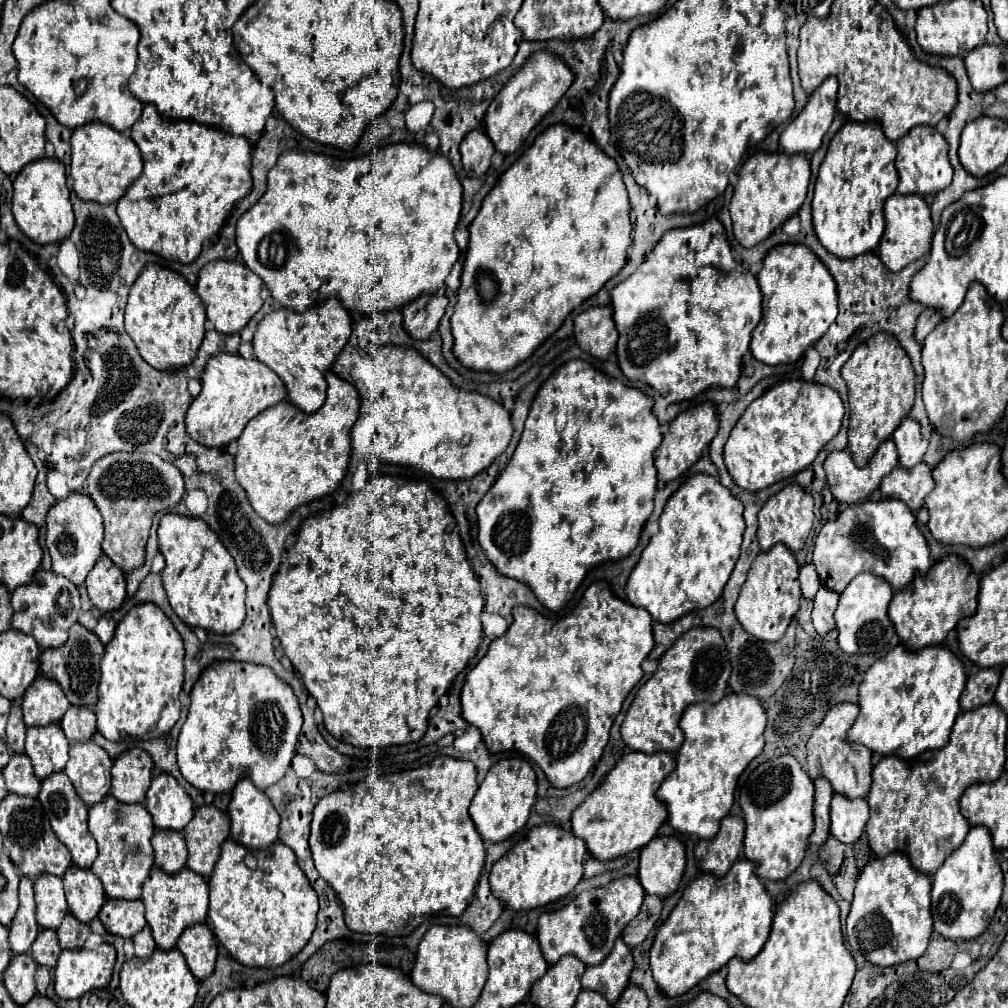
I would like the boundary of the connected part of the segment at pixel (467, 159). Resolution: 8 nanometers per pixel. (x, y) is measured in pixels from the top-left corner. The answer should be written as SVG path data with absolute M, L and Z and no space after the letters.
M479 126L477 130L471 130L459 148L463 168L469 176L483 176L491 164L491 156L495 152L491 140L487 138L485 130Z

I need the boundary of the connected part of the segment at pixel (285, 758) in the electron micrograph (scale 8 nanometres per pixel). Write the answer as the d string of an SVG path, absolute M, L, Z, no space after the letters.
M225 660L223 664L211 664L207 672L197 680L191 690L191 706L187 722L181 728L177 742L177 762L183 778L197 790L209 790L215 794L231 792L235 782L251 776L259 790L275 784L287 772L295 754L297 738L301 734L303 716L299 702L287 682L283 682L269 666L243 664Z

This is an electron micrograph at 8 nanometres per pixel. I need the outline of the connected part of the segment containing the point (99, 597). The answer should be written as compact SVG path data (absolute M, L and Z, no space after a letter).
M105 554L89 572L85 586L93 606L101 612L117 610L125 600L125 572L119 570Z

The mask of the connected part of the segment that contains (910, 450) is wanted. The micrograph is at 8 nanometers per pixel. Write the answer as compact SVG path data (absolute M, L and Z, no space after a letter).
M905 418L897 430L893 432L893 442L897 446L899 452L899 462L903 468L913 468L915 464L919 464L923 460L923 454L927 450L927 438L923 436L921 424Z

